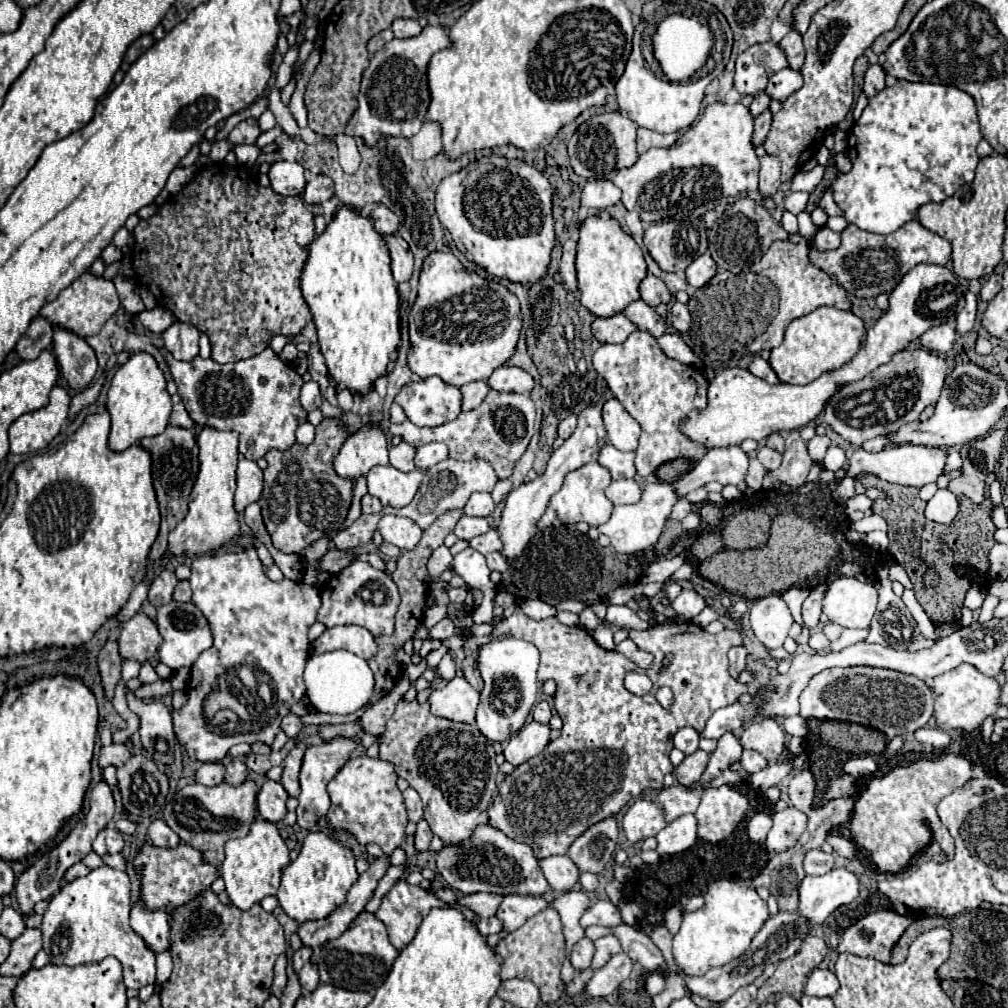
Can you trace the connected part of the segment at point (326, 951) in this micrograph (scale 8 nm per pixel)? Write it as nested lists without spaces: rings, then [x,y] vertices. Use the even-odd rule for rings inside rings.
[[[363,910],[351,926],[335,940],[329,940],[319,956],[319,976],[321,982],[333,984],[345,990],[363,990],[363,992],[375,992],[385,978],[391,972],[391,966],[395,958],[399,956],[397,948],[387,938],[387,928],[381,920],[375,918],[375,914]]]

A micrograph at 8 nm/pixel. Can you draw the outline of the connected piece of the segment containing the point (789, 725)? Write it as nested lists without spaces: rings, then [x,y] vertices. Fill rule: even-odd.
[[[787,716],[783,726],[785,726],[787,734],[791,734],[791,736],[805,736],[807,734],[807,724],[801,716]]]

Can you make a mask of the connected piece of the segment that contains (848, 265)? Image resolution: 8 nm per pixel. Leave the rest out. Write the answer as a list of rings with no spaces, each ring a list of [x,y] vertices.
[[[909,220],[897,232],[881,236],[865,232],[849,224],[841,232],[841,246],[835,250],[811,250],[809,260],[813,266],[821,268],[835,280],[849,296],[857,298],[875,298],[879,294],[891,294],[891,290],[901,282],[901,278],[917,264],[939,264],[945,266],[951,258],[951,244],[923,228],[917,220]]]

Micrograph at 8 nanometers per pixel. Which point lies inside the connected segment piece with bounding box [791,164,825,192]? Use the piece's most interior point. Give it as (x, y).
(806, 182)

